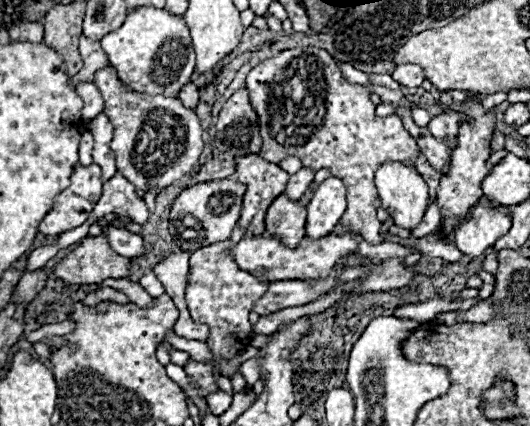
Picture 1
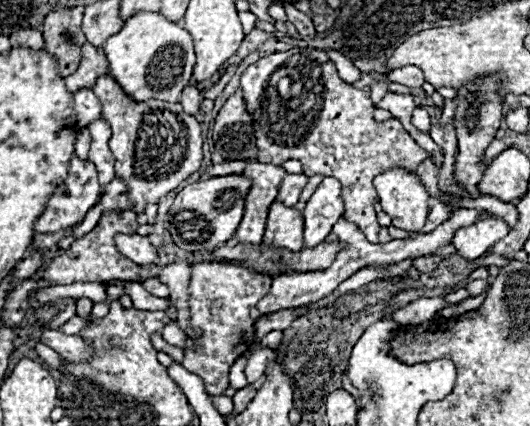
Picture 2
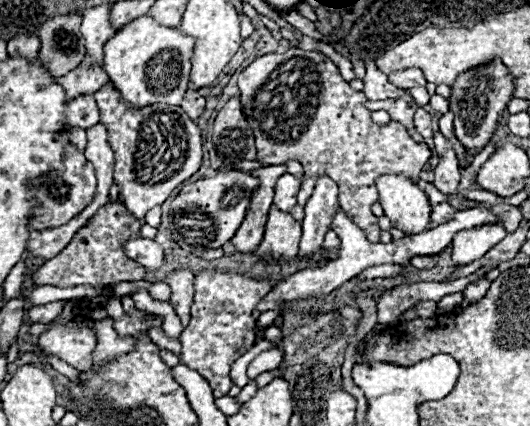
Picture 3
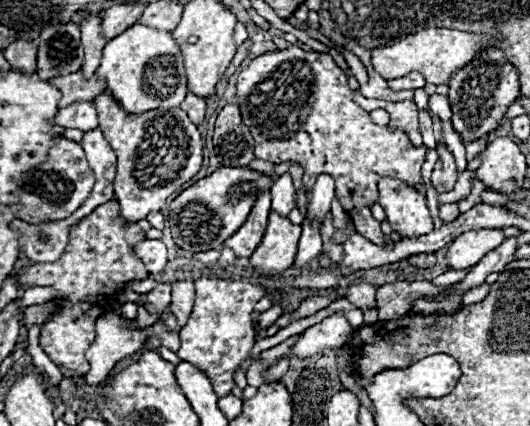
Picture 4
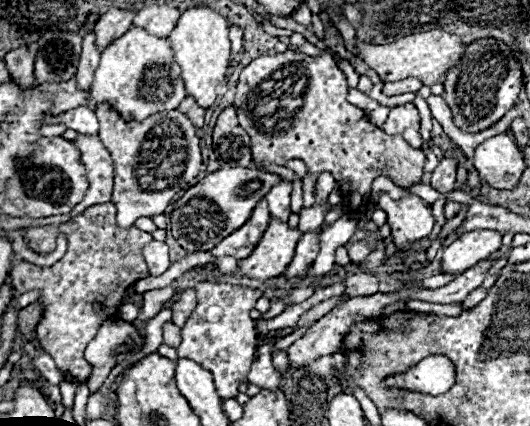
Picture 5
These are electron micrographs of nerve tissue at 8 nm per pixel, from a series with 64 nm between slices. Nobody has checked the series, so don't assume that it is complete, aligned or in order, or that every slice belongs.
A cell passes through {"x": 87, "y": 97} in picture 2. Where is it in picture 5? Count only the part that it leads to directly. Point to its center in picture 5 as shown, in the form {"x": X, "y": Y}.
{"x": 82, "y": 119}

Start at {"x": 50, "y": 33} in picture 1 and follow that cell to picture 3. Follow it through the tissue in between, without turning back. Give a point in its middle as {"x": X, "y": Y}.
{"x": 62, "y": 47}

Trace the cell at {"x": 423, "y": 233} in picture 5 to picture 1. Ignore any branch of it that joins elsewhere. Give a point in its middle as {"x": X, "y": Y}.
{"x": 405, "y": 195}

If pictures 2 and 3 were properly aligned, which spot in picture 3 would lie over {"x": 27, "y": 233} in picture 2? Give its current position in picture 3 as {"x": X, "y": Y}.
{"x": 27, "y": 233}

